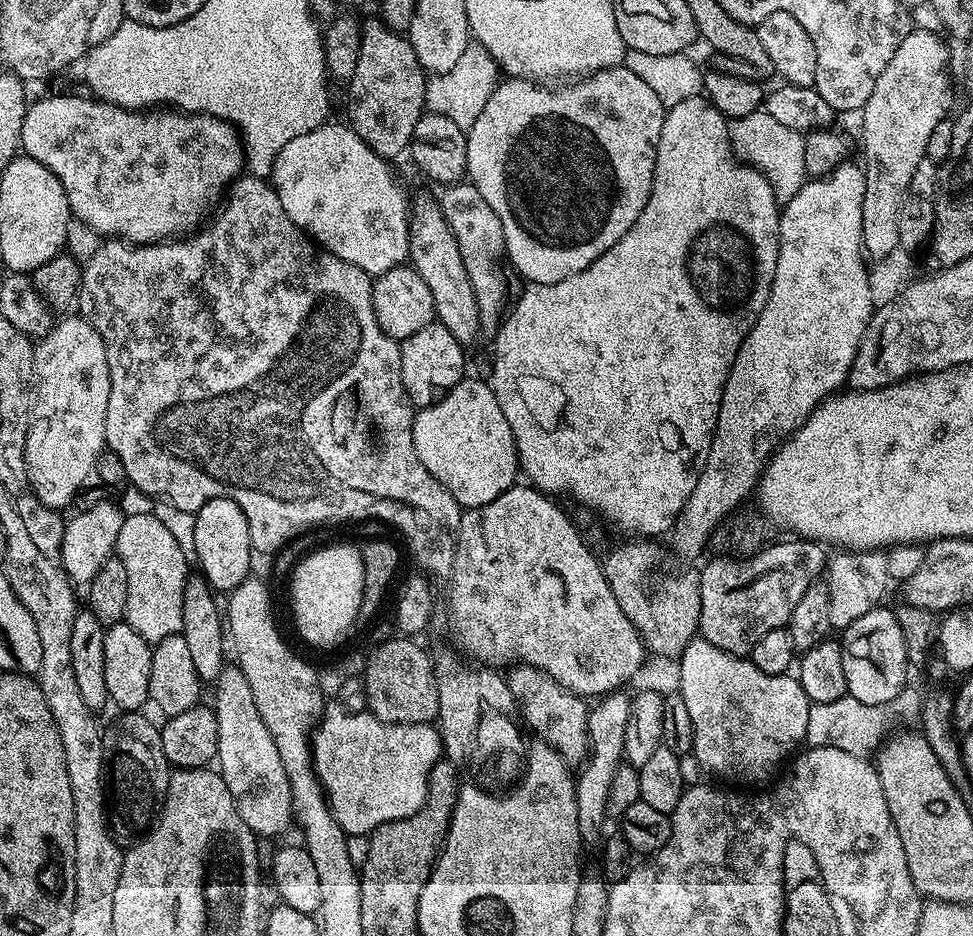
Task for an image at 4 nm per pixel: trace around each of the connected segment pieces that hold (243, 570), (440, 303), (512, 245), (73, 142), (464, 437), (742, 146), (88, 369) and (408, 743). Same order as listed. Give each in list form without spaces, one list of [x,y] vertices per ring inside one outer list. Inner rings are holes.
[[[215,496],[194,513],[192,524],[192,548],[200,563],[199,575],[217,593],[230,594],[235,588],[249,579],[254,549],[250,542],[250,526],[242,506],[230,498]]]
[[[420,196],[411,201],[410,219],[408,222],[408,248],[411,267],[426,282],[426,287],[430,289],[430,298],[434,298],[434,310],[436,320],[458,338],[458,342],[465,346],[471,346],[479,336],[482,336],[480,326],[480,315],[478,314],[478,302],[474,298],[474,286],[470,286],[470,274],[466,274],[466,266],[462,262],[462,250],[458,250],[458,242],[442,214],[437,197]]]
[[[623,66],[604,68],[600,72],[593,72],[581,79],[573,88],[565,92],[551,92],[551,87],[535,80],[523,78],[504,78],[497,83],[494,94],[490,94],[490,102],[486,102],[482,114],[478,114],[478,122],[474,122],[472,128],[467,129],[468,159],[467,179],[490,202],[490,210],[498,214],[498,222],[502,222],[504,231],[504,250],[507,259],[512,259],[512,264],[525,276],[525,281],[533,284],[553,284],[562,282],[590,266],[606,250],[610,250],[624,234],[638,222],[638,214],[646,206],[650,198],[650,190],[654,182],[654,162],[656,161],[656,147],[658,138],[662,134],[662,122],[664,121],[665,106],[658,102],[658,94],[638,78],[638,74],[630,74],[630,70]]]
[[[48,96],[45,100],[33,99],[26,110],[26,118],[22,118],[20,147],[23,155],[34,158],[34,162],[42,162],[42,166],[46,166],[46,170],[50,170],[50,174],[54,174],[54,178],[58,178],[58,182],[62,182],[62,190],[66,190],[69,213],[75,219],[86,222],[86,226],[90,226],[102,238],[127,240],[129,244],[158,244],[173,238],[183,237],[201,227],[202,221],[209,215],[208,207],[216,199],[219,201],[222,194],[227,193],[232,181],[245,171],[244,146],[240,142],[240,134],[226,120],[220,120],[216,116],[189,114],[179,110],[148,110],[143,112],[105,104],[99,98],[87,99],[83,100],[80,96]]]
[[[487,379],[460,380],[445,396],[432,404],[423,405],[412,417],[412,433],[414,450],[422,466],[426,466],[426,470],[430,470],[430,474],[438,478],[442,486],[446,486],[446,490],[460,503],[461,509],[486,506],[486,502],[494,502],[498,494],[502,494],[517,483],[518,461],[514,434],[510,430],[510,422],[506,422],[506,414],[502,414],[502,406],[498,406],[498,398]]]
[[[763,110],[754,114],[746,114],[746,118],[731,121],[728,138],[732,142],[732,150],[738,160],[747,161],[759,170],[770,182],[777,201],[786,202],[802,190],[806,182],[806,150],[804,136],[801,133],[781,126],[777,120],[770,118]]]
[[[76,314],[61,320],[32,353],[35,403],[24,443],[24,465],[32,494],[53,510],[64,510],[88,476],[90,480],[95,473],[96,459],[106,448],[104,431],[110,398],[110,366],[98,330]]]
[[[337,702],[325,707],[310,743],[316,777],[324,787],[328,805],[332,807],[338,826],[352,838],[367,837],[378,826],[417,812],[428,797],[430,770],[442,758],[440,734],[432,724],[383,724],[367,710],[349,712]]]

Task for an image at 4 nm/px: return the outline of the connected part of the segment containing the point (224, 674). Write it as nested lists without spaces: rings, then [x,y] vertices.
[[[225,666],[220,671],[214,691],[214,711],[218,722],[218,774],[230,790],[238,814],[242,814],[242,822],[246,822],[257,837],[280,836],[294,824],[292,787],[286,778],[282,758],[278,758],[278,746],[274,746],[274,738],[270,738],[266,722],[262,722],[262,714],[258,714],[258,702],[254,702],[254,694],[244,673],[236,666]]]

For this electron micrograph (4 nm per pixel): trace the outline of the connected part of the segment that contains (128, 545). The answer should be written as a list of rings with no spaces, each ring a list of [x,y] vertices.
[[[148,512],[128,514],[122,522],[122,530],[118,530],[115,555],[120,557],[122,566],[126,566],[126,623],[153,646],[162,638],[181,635],[184,630],[182,598],[190,571],[179,538]]]

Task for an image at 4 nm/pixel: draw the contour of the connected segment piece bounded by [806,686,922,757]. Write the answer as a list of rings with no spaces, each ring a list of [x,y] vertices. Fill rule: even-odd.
[[[908,686],[900,693],[894,707],[886,704],[858,702],[858,698],[850,695],[838,698],[838,702],[812,704],[810,722],[806,722],[807,743],[813,748],[837,748],[846,750],[846,754],[867,757],[875,753],[893,731],[892,723],[896,720],[894,709],[897,708],[904,716],[915,717],[919,713],[921,699],[921,693],[915,692],[912,686]]]

